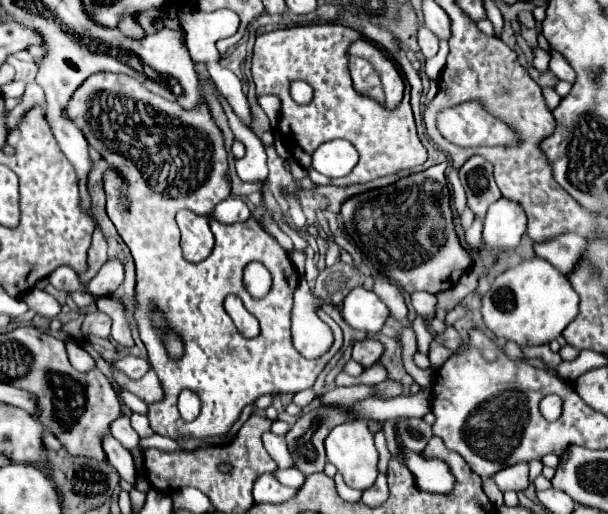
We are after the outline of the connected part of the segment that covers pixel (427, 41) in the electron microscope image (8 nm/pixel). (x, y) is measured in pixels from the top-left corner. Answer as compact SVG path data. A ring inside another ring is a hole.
M424 26L418 30L418 44L420 44L420 50L422 50L422 54L426 58L430 58L430 56L434 56L438 52L438 38L436 38L436 34L430 32Z

